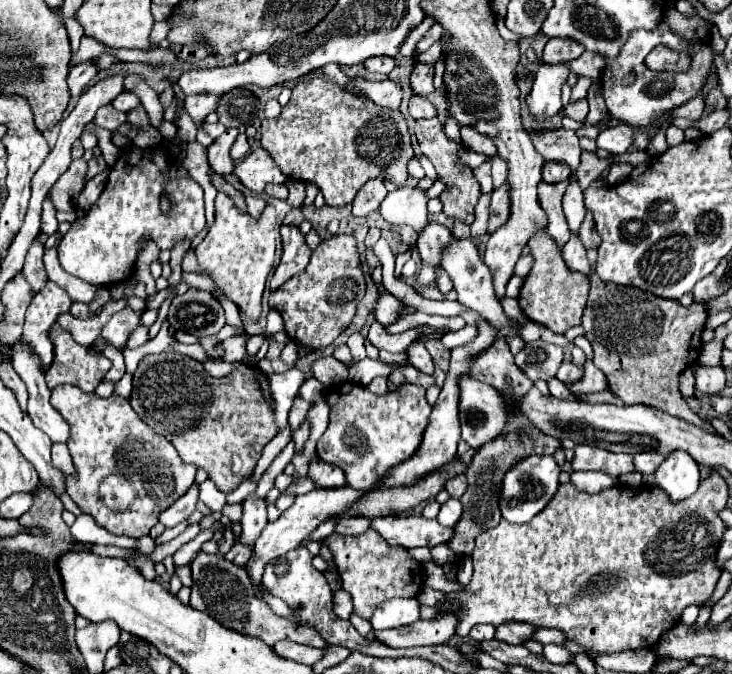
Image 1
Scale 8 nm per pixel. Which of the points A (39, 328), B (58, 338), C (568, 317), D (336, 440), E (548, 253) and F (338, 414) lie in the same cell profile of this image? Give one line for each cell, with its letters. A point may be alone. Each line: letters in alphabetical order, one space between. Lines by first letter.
A
B
C E
D F

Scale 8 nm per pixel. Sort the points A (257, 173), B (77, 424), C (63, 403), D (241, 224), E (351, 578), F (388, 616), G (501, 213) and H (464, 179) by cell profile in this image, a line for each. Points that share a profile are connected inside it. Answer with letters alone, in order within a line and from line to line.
A
B C
D
E
F
G
H

